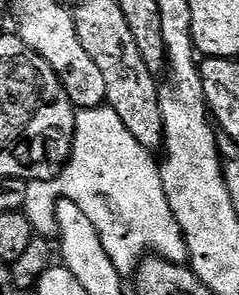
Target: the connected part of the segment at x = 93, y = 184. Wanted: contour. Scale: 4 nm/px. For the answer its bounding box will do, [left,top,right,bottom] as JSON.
[21,108,186,278]

